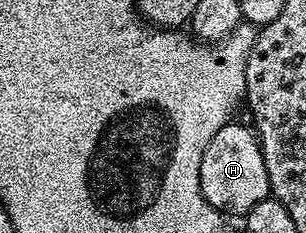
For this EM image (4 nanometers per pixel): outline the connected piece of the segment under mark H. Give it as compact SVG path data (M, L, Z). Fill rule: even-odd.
M232 120L213 136L213 140L209 140L205 156L201 156L201 192L211 207L224 216L245 216L255 205L261 204L261 200L268 198L271 192L269 172L265 172L265 156L259 147L259 136L250 125L242 126L238 120Z

